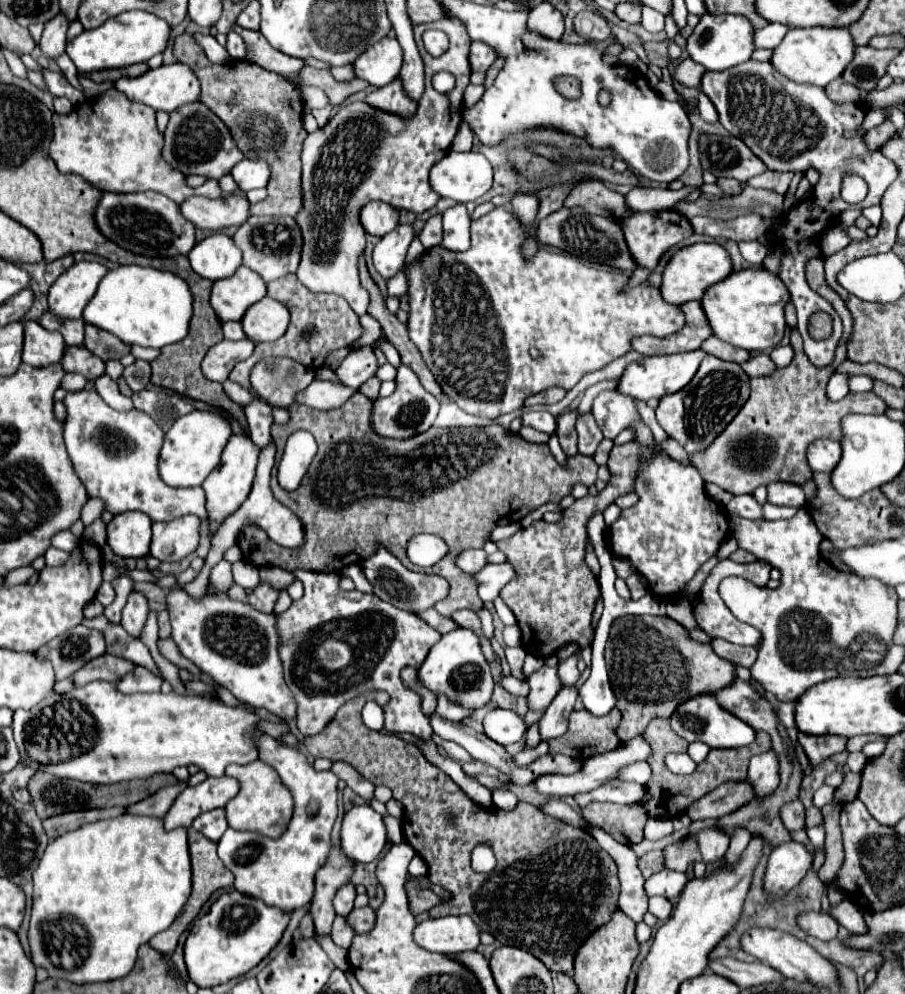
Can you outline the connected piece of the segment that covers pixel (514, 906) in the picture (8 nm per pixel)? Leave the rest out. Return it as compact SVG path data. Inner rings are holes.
M366 692L366 696L356 696L354 700L350 700L350 704L344 704L324 732L308 736L304 740L308 752L314 758L328 758L332 762L344 760L374 786L382 784L392 790L394 800L404 806L402 832L406 842L428 864L428 880L452 894L452 900L444 904L444 914L468 914L480 930L490 932L500 944L530 952L552 972L570 974L574 968L574 956L582 946L582 940L586 940L590 932L606 924L612 918L612 912L616 912L618 908L620 884L612 856L604 852L588 832L560 822L528 802L518 802L516 810L512 812L480 808L460 790L458 784L450 780L450 776L432 766L416 746L396 736L386 736L382 732L370 730L360 716L362 706L368 700L376 702L376 696L372 692ZM480 842L490 842L498 860L496 870L490 874L478 874L470 866L470 852Z

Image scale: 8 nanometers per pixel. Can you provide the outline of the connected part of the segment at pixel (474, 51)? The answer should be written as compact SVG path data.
M480 40L478 42L472 42L472 48L470 48L470 64L472 64L472 70L488 70L498 58L498 52L494 52L494 48L490 48L490 44L482 44Z

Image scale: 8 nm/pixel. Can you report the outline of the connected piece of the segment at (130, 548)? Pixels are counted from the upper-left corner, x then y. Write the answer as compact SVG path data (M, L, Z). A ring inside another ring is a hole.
M122 512L108 522L108 544L122 558L140 558L150 550L152 520L144 512Z

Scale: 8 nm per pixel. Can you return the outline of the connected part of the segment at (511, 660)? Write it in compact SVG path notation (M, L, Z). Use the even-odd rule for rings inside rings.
M516 646L516 648L504 648L504 654L506 654L506 662L512 670L512 674L518 678L518 680L526 680L522 676L522 660L526 658L526 652L522 650L522 646Z

